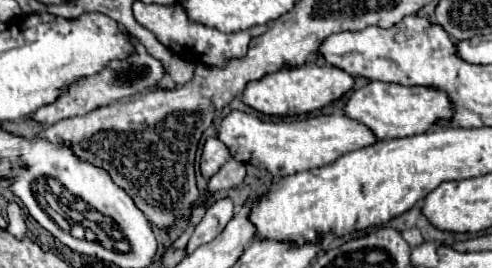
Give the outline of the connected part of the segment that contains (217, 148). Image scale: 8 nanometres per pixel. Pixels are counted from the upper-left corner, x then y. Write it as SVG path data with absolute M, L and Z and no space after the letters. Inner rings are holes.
M208 137L202 149L202 159L200 159L200 173L204 179L210 179L226 161L230 159L230 151L218 137Z

